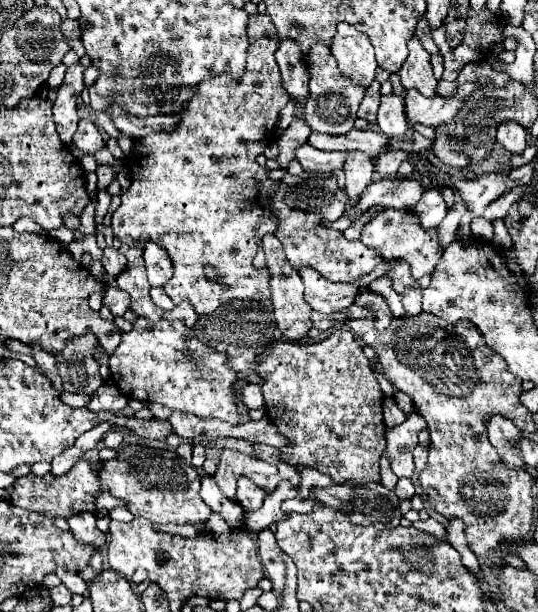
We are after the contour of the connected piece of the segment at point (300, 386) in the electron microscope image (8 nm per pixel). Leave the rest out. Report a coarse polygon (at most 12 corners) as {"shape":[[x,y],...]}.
{"shape":[[355,333],[257,361],[281,457],[379,481],[383,393]]}

